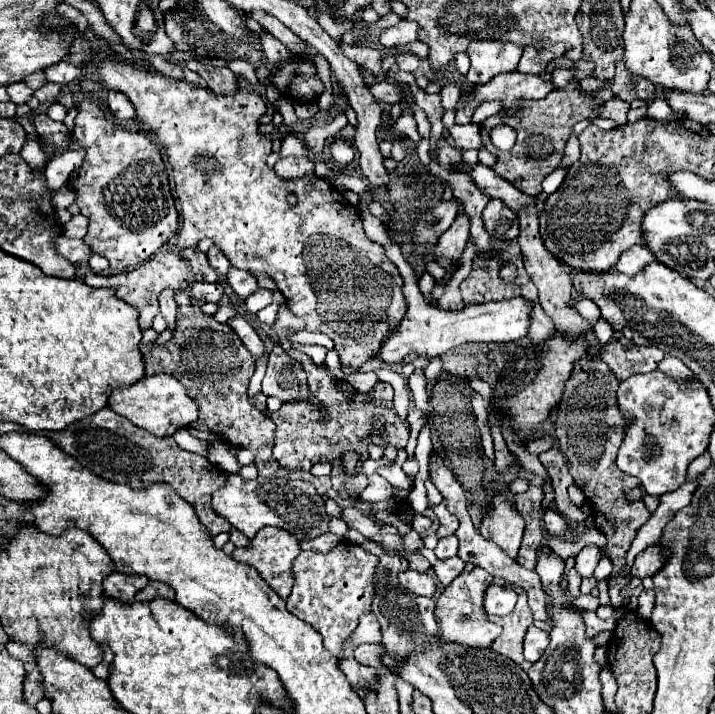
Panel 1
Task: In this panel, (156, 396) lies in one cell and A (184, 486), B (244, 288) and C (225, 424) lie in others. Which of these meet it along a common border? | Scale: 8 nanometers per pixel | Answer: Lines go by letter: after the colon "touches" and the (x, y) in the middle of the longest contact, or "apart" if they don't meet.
A: touches (135, 424)
B: apart
C: touches (185, 389)

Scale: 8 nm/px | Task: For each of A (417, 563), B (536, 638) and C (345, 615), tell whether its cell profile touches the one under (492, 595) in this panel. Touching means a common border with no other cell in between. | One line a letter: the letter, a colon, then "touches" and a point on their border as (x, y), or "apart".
A: apart
B: apart
C: apart

